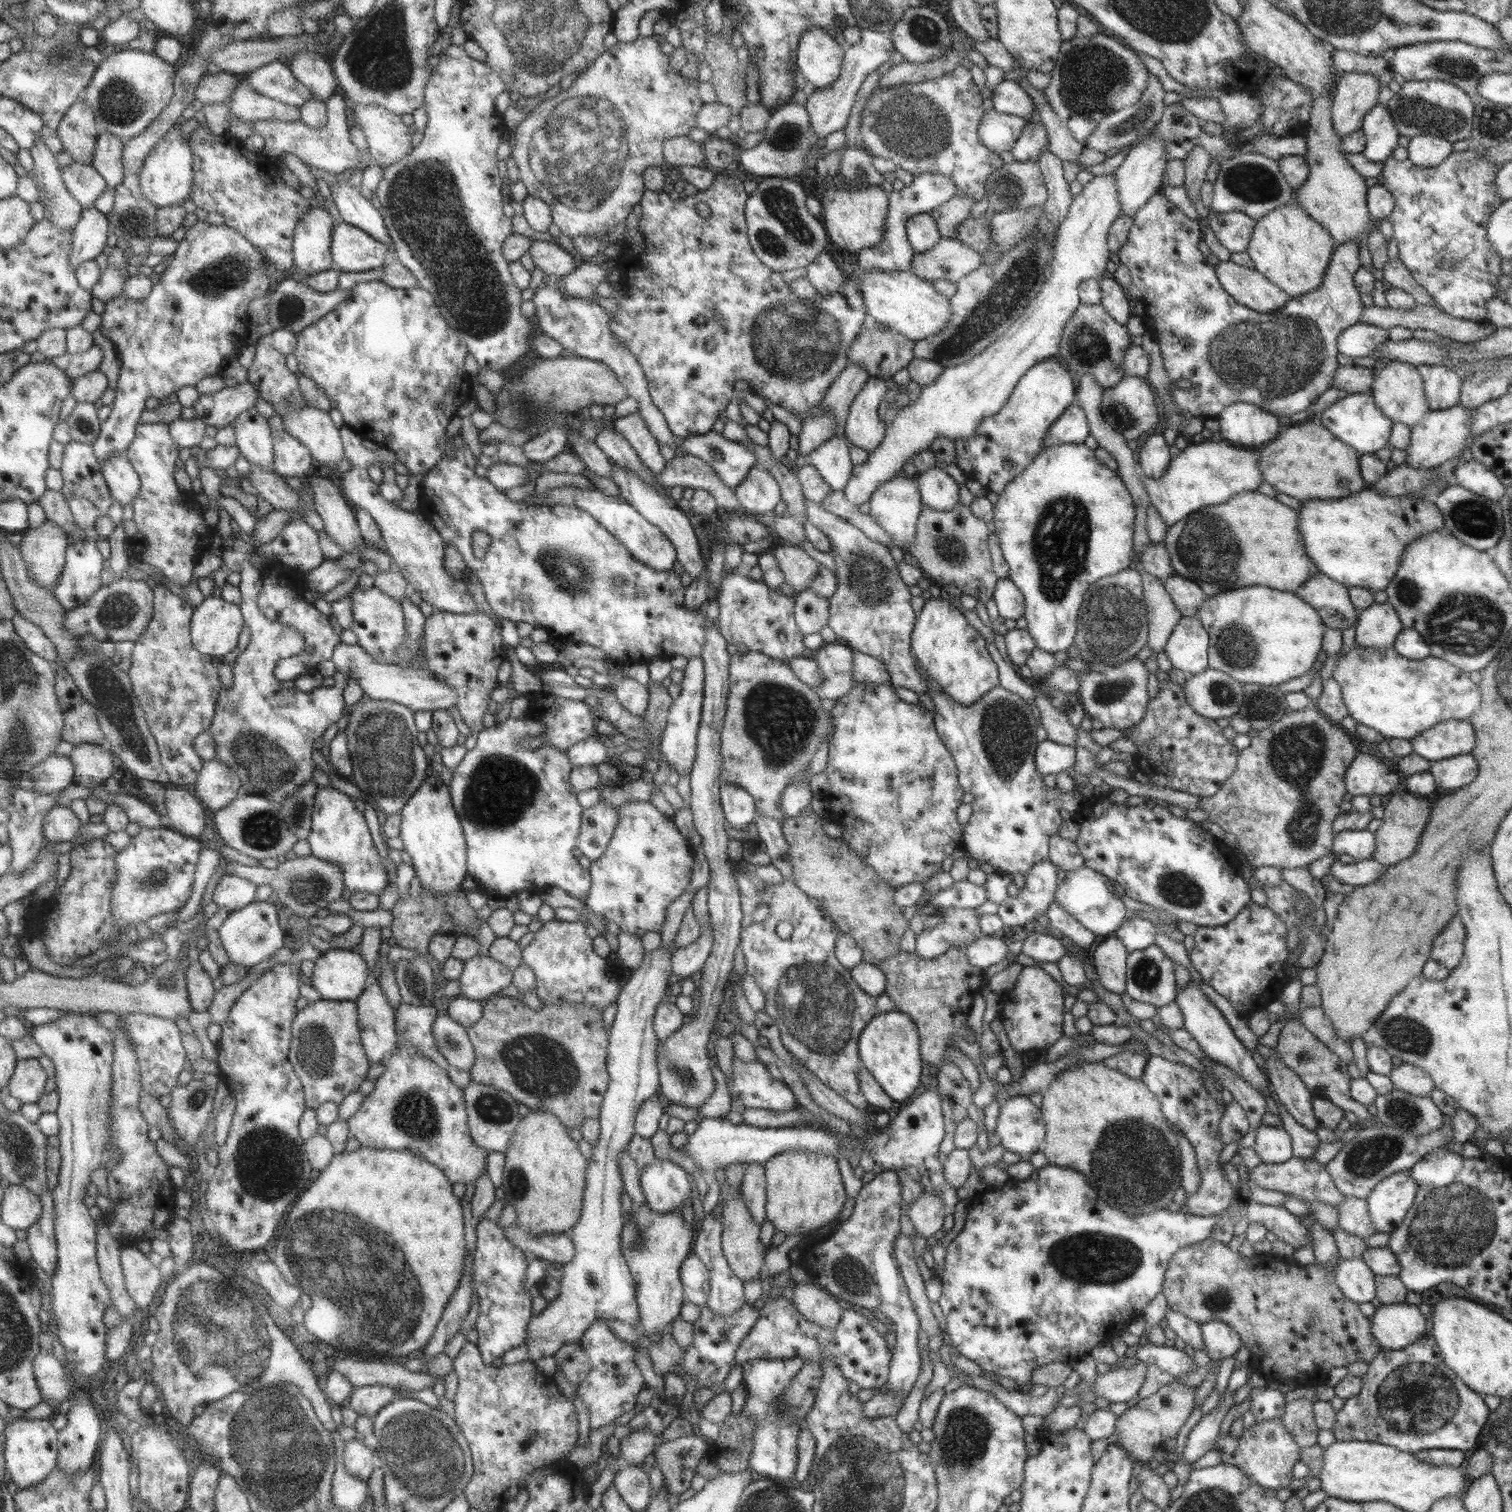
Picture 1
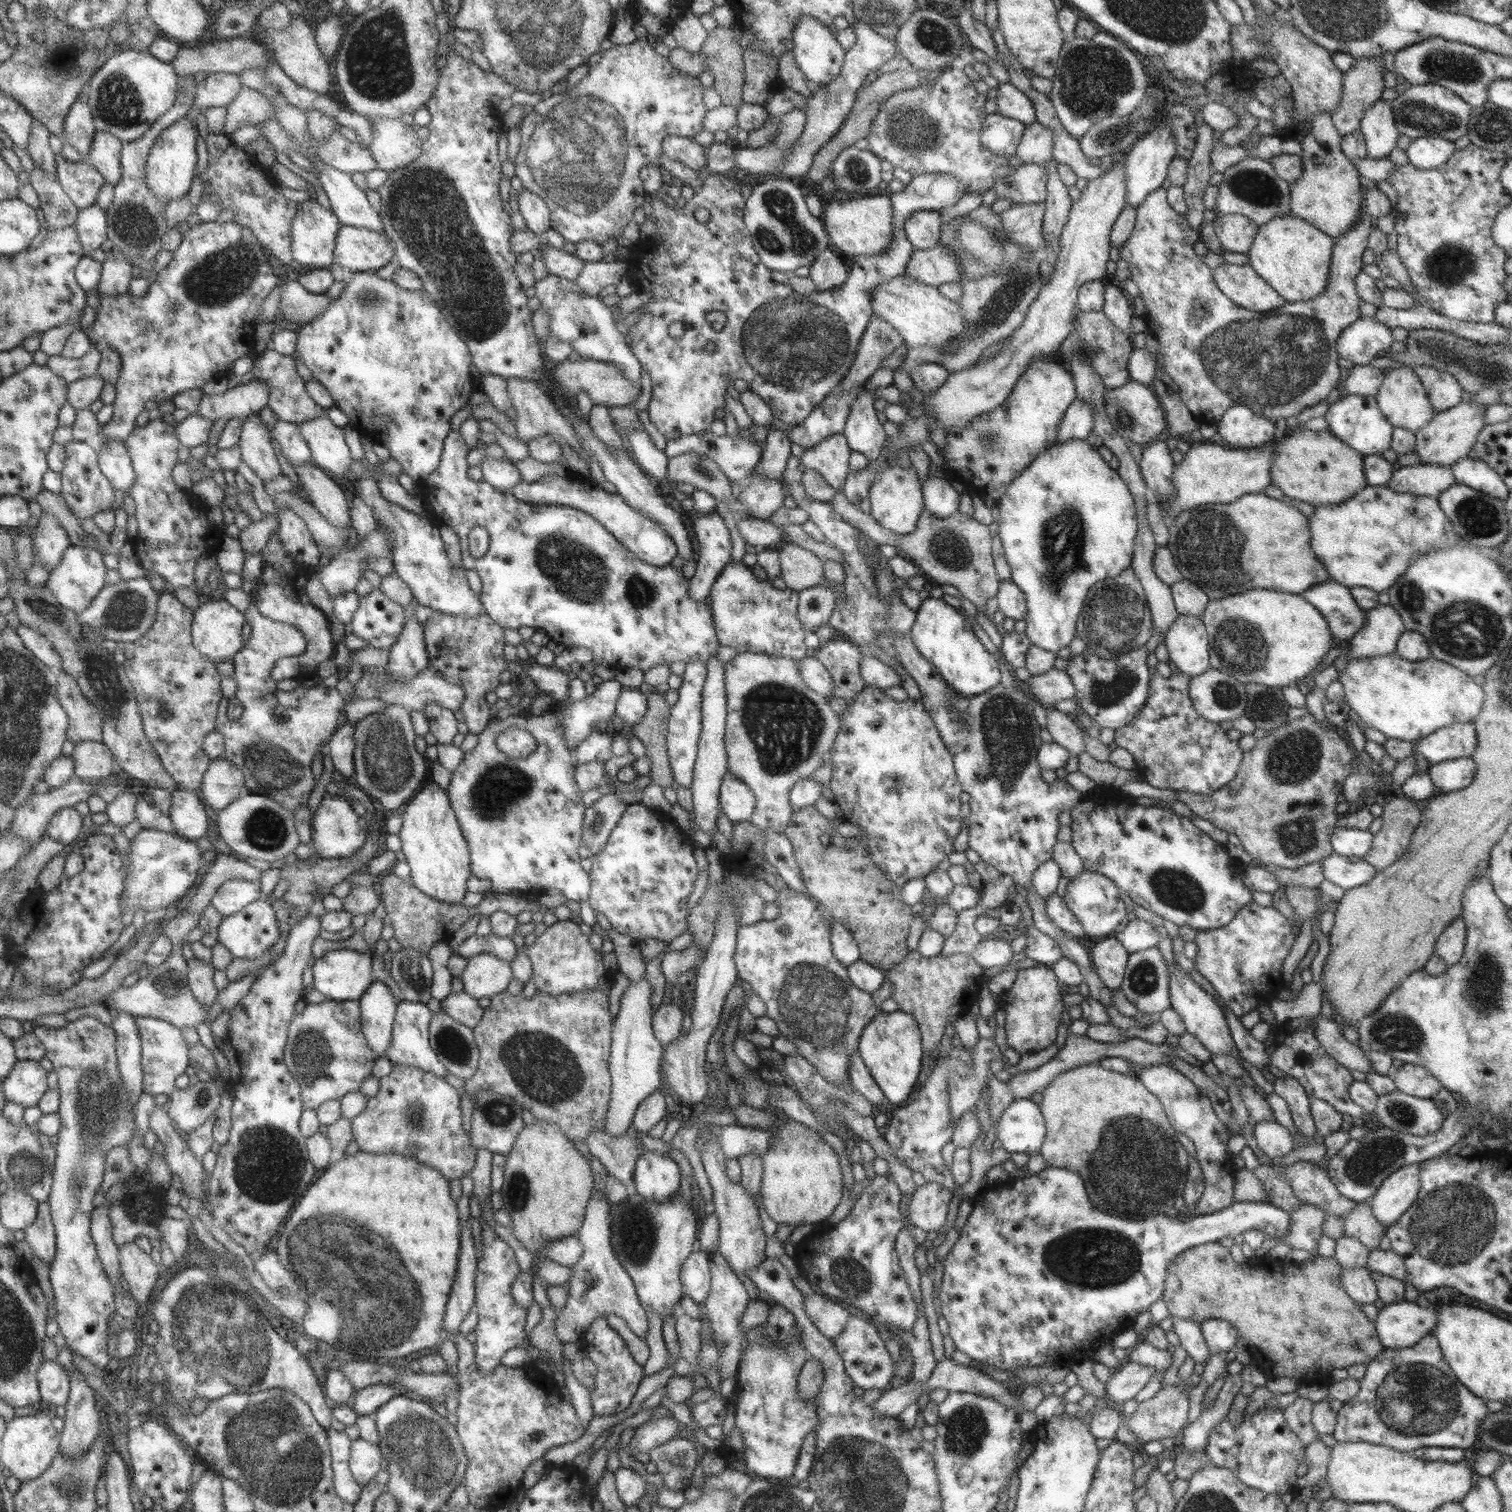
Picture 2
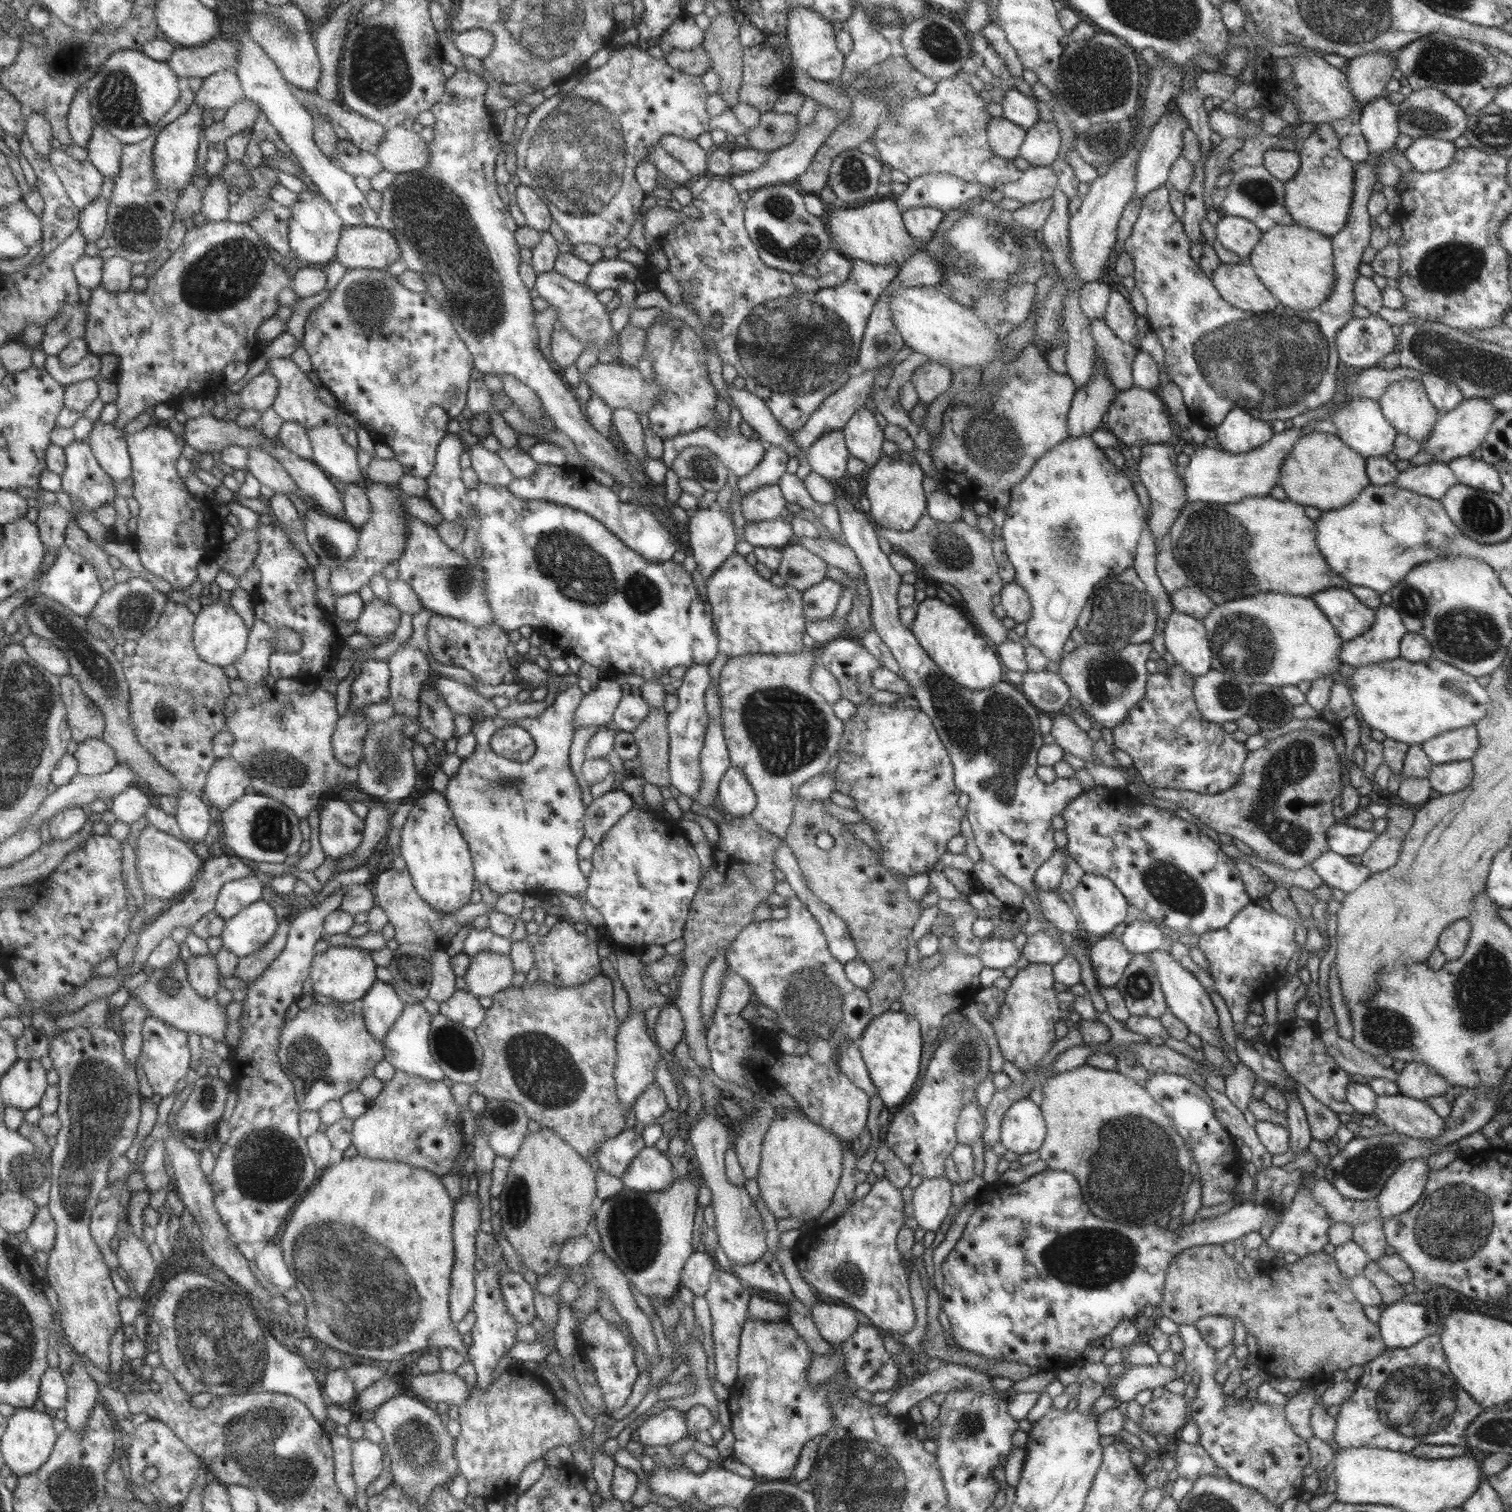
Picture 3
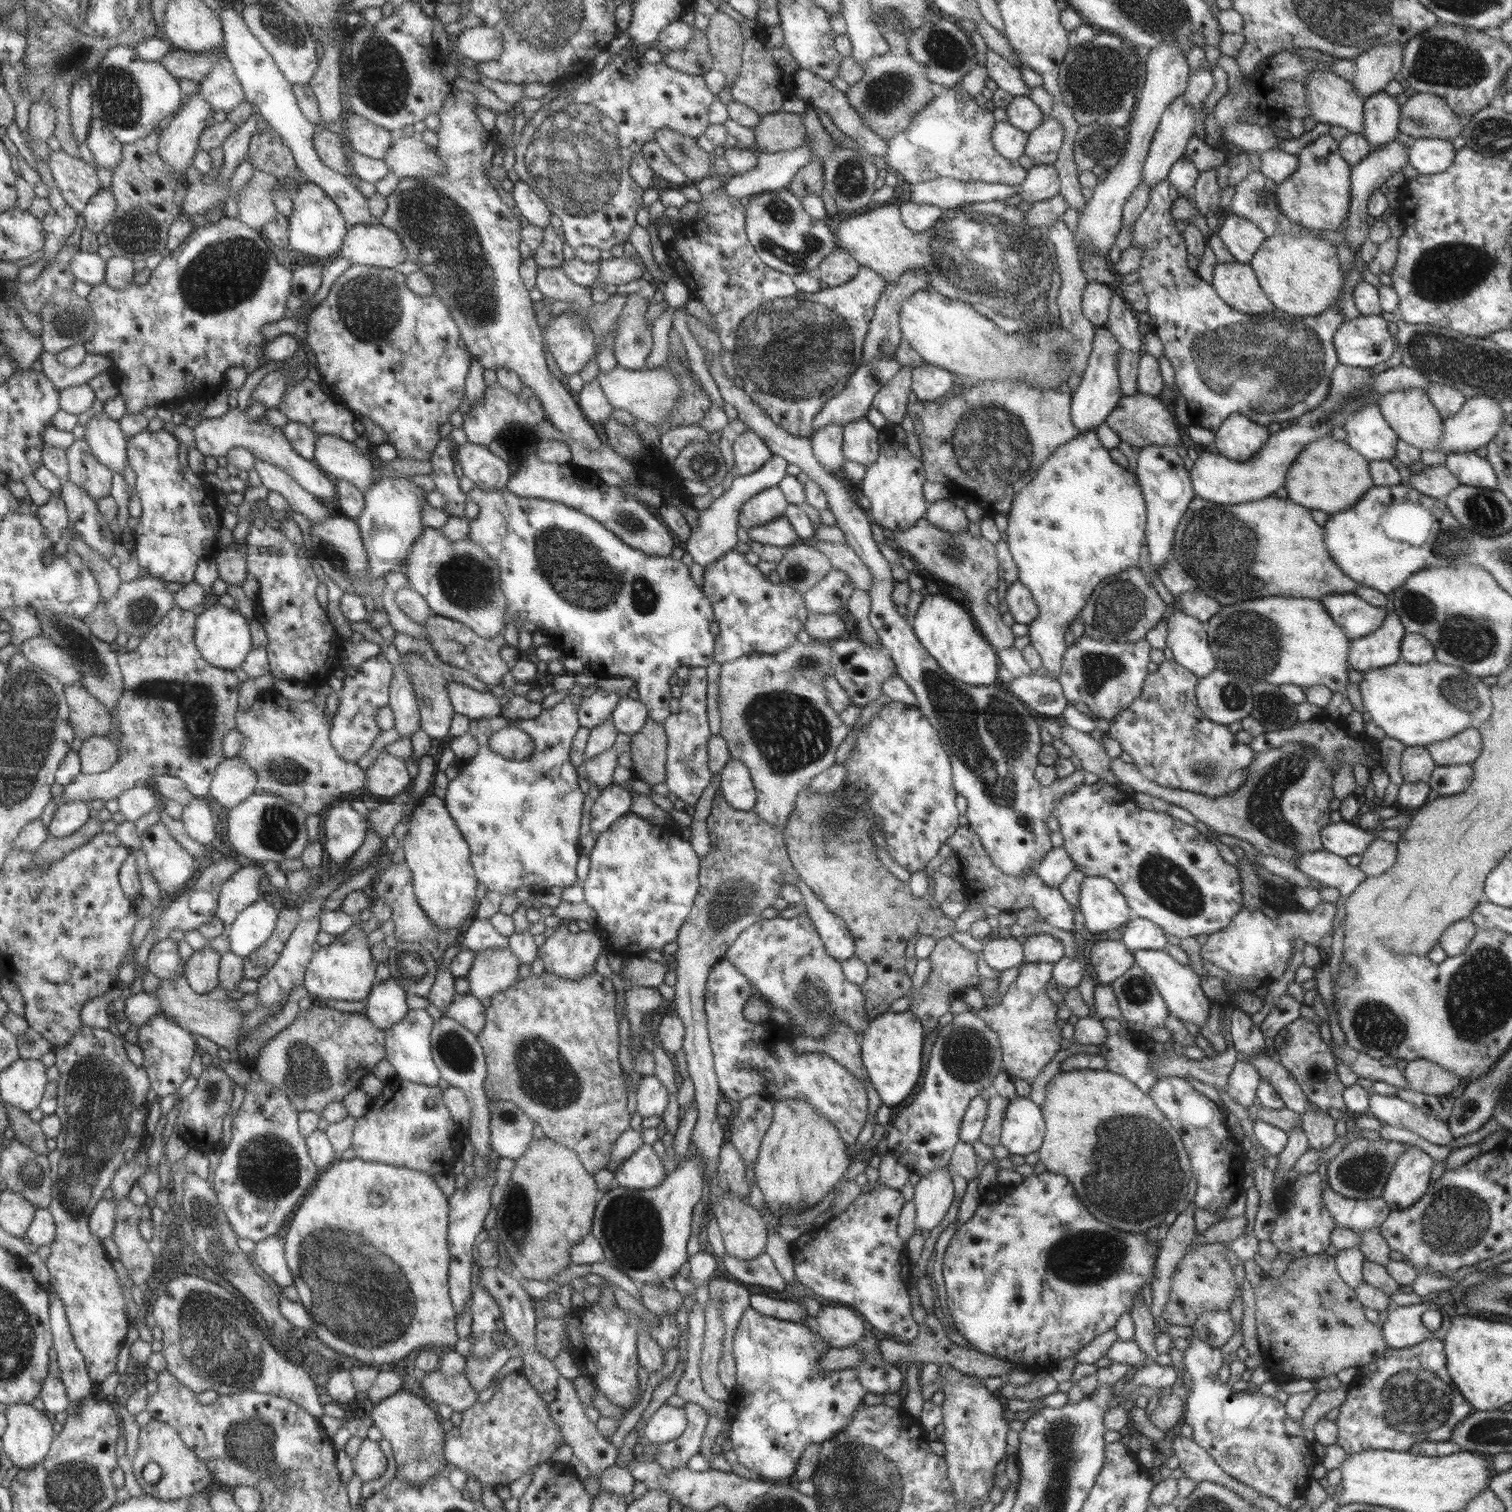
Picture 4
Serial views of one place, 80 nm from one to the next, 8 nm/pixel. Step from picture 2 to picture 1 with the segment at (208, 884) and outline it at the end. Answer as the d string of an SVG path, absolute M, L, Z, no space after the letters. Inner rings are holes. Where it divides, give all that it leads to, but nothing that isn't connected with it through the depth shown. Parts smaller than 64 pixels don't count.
M222 854L220 858L225 863L222 875L238 876L256 884L256 886L268 884L272 888L273 894L278 897L279 902L290 908L294 919L299 922L313 916L317 909L326 908L327 902L338 899L344 886L341 867L334 862L315 858L313 855L289 860L279 859L279 864L275 869L264 868L261 865L246 866Z

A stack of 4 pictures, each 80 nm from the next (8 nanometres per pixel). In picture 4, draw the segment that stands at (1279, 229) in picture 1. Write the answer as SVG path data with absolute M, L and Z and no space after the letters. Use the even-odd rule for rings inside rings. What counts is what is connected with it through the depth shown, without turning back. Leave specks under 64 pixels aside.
M1275 234L1267 237L1259 244L1253 259L1249 261L1249 267L1255 273L1258 285L1274 308L1290 316L1317 316L1321 312L1325 312L1332 304L1338 302L1344 282L1344 274L1339 268L1337 256L1335 256L1335 247L1326 240L1315 239L1315 236L1311 234L1305 236Z

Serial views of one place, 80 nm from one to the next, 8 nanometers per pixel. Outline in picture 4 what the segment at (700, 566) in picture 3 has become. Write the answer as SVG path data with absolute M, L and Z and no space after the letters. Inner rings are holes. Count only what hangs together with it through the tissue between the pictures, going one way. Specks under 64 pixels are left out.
M772 454L771 458L756 472L745 476L736 475L733 477L731 485L725 492L713 499L707 509L698 511L698 526L691 529L690 537L685 541L684 551L691 556L693 562L704 567L717 560L717 557L724 555L728 550L735 549L735 542L737 542L735 531L738 526L740 506L758 492L778 486L778 482L786 474L785 469L787 465L788 462L784 458Z

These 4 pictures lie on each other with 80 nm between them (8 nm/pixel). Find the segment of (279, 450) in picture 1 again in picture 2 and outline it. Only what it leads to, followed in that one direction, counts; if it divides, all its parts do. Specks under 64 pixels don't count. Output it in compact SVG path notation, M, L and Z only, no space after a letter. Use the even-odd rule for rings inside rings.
M277 420L270 432L279 445L281 454L293 469L295 465L310 462L310 448L300 435L296 423Z

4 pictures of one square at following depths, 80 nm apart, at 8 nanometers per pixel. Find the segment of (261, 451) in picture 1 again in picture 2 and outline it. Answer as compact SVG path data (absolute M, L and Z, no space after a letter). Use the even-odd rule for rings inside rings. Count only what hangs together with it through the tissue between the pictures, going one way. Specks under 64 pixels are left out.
M253 412L241 427L237 445L241 451L242 461L263 483L282 475L277 458L273 455L268 434L257 413Z

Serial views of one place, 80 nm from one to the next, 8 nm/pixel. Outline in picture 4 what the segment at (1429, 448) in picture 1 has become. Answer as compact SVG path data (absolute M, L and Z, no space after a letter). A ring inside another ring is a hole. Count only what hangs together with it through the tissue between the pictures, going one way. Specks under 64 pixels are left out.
M1485 395L1465 399L1457 414L1443 420L1438 449L1447 456L1485 446L1495 436L1505 415L1498 400Z

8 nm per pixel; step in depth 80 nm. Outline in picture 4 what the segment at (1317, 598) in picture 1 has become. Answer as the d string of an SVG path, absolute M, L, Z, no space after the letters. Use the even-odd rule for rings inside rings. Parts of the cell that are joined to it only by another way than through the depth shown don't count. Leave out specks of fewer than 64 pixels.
M1351 592L1328 594L1321 598L1321 602L1351 641L1377 630L1386 615L1384 607L1369 604Z

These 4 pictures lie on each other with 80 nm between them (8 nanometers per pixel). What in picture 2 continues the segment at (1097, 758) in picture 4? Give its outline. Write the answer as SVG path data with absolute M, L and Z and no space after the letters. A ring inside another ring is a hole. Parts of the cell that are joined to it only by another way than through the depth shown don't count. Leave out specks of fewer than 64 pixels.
M1045 707L1047 726L1052 742L1063 747L1069 756L1077 756L1084 752L1083 729L1068 714L1063 714L1053 707Z

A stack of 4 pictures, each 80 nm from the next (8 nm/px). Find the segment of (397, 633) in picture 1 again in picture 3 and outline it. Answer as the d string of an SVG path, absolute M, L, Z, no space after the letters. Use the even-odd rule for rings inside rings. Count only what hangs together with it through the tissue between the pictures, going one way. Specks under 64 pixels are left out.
M373 598L372 601L363 605L361 614L357 617L359 633L373 636L372 644L381 644L380 641L390 633L393 633L399 622L399 610L390 602Z

